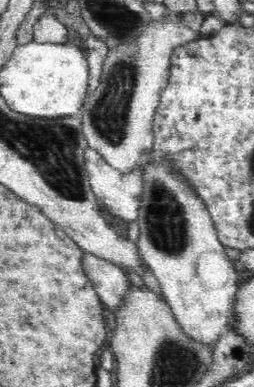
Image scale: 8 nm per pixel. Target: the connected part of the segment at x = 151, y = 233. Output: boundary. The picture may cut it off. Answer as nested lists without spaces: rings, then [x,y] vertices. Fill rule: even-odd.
[[[171,160],[164,162],[148,162],[142,168],[142,196],[139,204],[139,216],[136,222],[140,227],[137,248],[152,269],[162,289],[165,302],[170,305],[178,324],[185,333],[202,343],[216,344],[218,337],[227,328],[231,318],[231,306],[235,304],[238,293],[238,272],[232,265],[232,259],[225,253],[225,246],[217,236],[214,222],[210,219],[208,205],[202,201],[197,190],[190,186],[181,168]]]

